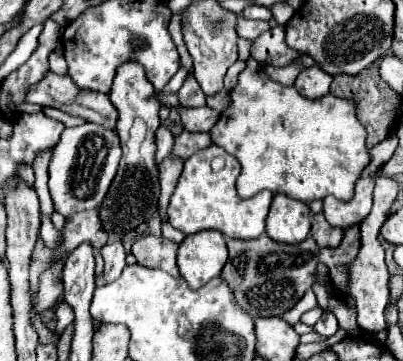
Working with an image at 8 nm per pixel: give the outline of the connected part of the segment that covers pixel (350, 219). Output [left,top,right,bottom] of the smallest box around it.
[323,165,383,229]

